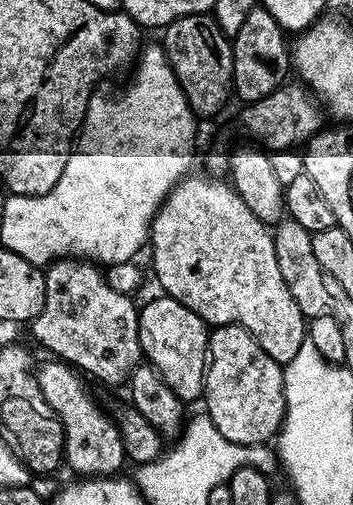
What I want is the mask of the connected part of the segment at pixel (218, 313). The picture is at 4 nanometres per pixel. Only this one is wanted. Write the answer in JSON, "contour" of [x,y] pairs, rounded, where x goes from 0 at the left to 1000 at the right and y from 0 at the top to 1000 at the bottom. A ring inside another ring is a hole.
{"contour":[[[603,345],[527,347],[487,376],[433,428],[419,481],[433,483],[433,539],[456,560],[453,576],[530,606],[584,644],[674,642],[720,665],[779,709],[779,717],[813,723],[836,709],[847,685],[870,671],[870,630],[847,614],[802,543],[790,543],[790,519],[779,519],[773,461],[677,392],[657,362],[637,364]]]}

